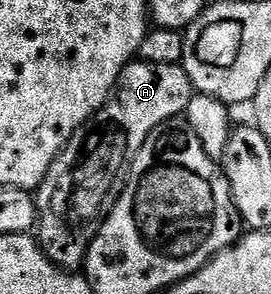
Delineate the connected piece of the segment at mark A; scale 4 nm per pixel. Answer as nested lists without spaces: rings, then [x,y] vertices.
[[[134,61],[123,69],[117,82],[115,97],[110,98],[105,106],[100,107],[96,115],[90,117],[69,138],[67,145],[61,151],[61,156],[51,165],[47,177],[35,192],[37,200],[35,238],[41,244],[43,253],[55,266],[70,273],[82,270],[91,241],[95,241],[95,237],[101,232],[101,227],[107,221],[111,209],[115,209],[123,193],[139,149],[143,149],[147,137],[151,137],[156,127],[163,125],[169,119],[184,116],[194,94],[191,77],[187,77],[181,63],[155,65],[144,61]]]

